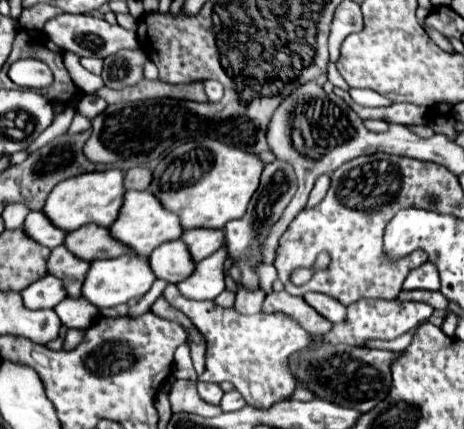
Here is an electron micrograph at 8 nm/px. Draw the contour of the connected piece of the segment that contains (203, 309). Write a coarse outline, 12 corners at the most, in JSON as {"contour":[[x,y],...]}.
{"contour":[[163,297],[207,339],[199,381],[231,381],[247,405],[293,393],[287,357],[311,341],[283,313],[239,315]]}

